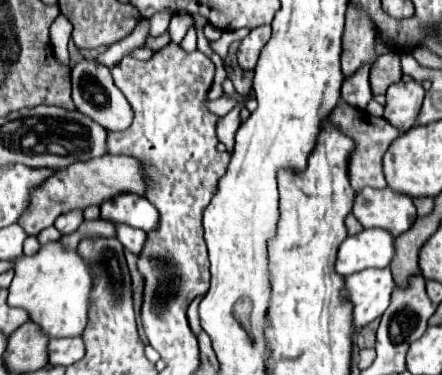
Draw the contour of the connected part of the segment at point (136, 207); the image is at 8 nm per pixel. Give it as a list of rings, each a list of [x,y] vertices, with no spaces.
[[[123,194],[113,198],[111,202],[101,204],[101,218],[115,224],[127,224],[131,228],[139,228],[143,232],[157,230],[159,226],[157,208],[149,200],[135,194]]]

